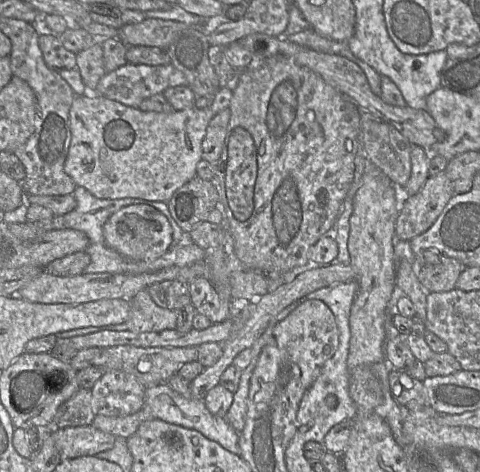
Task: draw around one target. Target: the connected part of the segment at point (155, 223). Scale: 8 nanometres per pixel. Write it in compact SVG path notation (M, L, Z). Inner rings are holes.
M134 204L115 212L103 226L104 242L110 249L132 261L153 261L173 246L173 232L167 218L147 204Z

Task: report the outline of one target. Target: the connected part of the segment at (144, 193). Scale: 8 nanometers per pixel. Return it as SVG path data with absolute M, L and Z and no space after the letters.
M223 85L208 107L192 106L181 111L158 113L142 111L93 93L75 96L69 112L71 141L64 171L76 186L85 188L99 199L141 198L168 203L176 190L196 176L207 127L217 113L229 108L231 98L232 89Z

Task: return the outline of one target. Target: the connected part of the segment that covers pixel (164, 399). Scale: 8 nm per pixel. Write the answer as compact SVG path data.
M167 383L146 389L145 402L151 419L159 419L168 423L176 424L185 428L194 429L206 438L217 442L226 450L240 455L238 445L239 433L230 425L226 417L213 415L206 407L204 400L185 398L173 391Z

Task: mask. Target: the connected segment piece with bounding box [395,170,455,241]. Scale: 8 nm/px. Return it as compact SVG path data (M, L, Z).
M445 170L428 177L417 193L405 197L400 204L395 226L396 239L410 241L427 231L453 195L455 194Z

